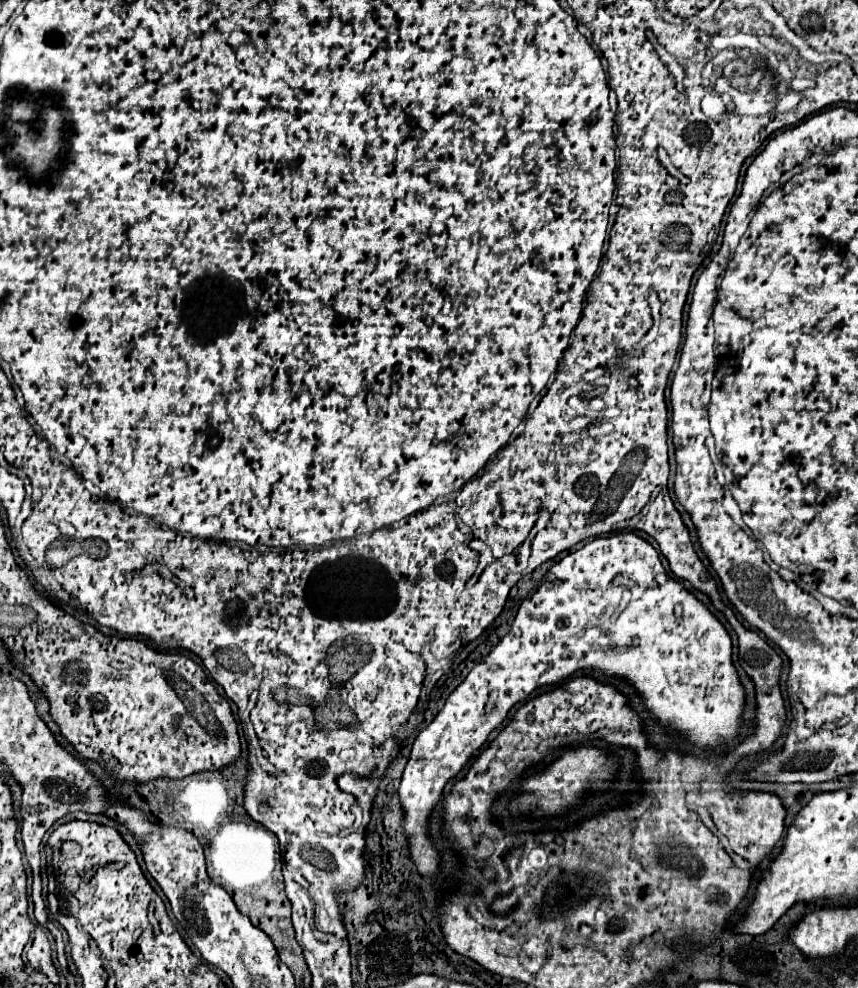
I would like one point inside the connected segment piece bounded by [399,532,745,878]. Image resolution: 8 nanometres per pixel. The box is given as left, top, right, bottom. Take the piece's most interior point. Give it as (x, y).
(565, 626)

